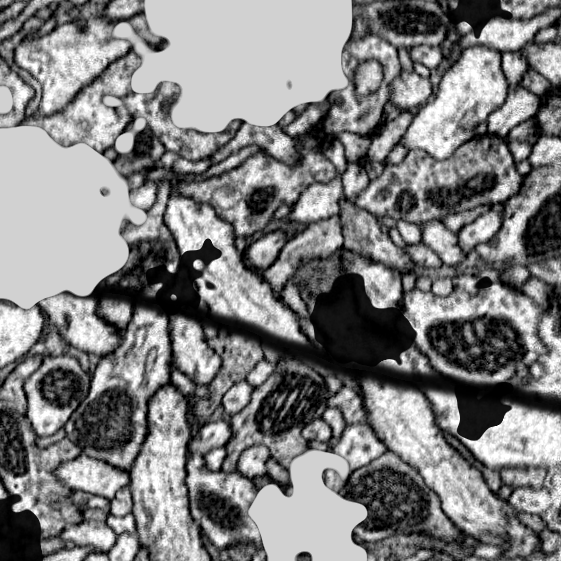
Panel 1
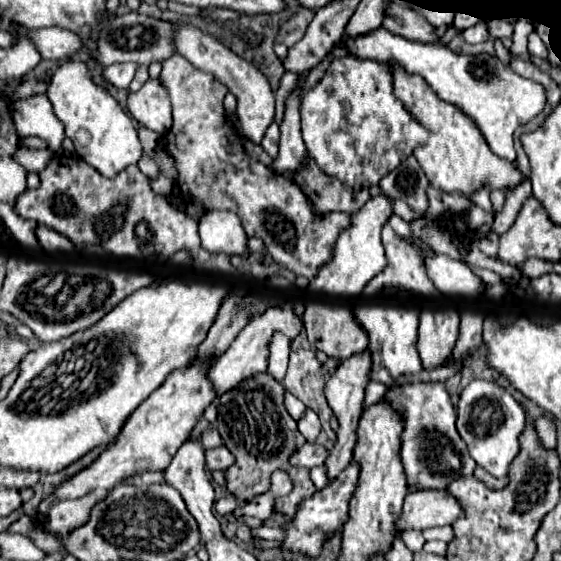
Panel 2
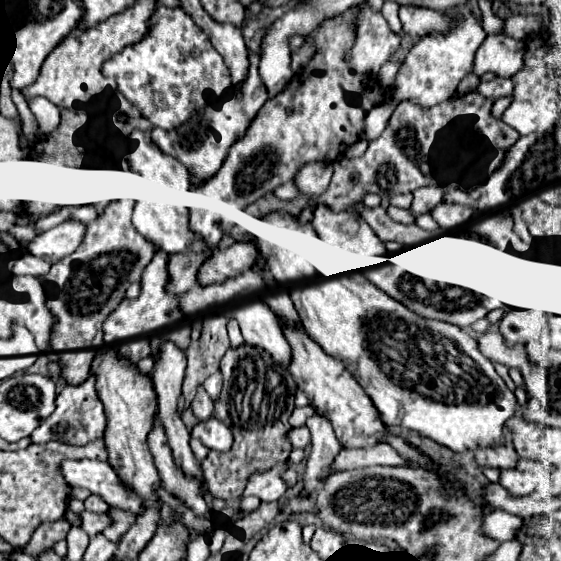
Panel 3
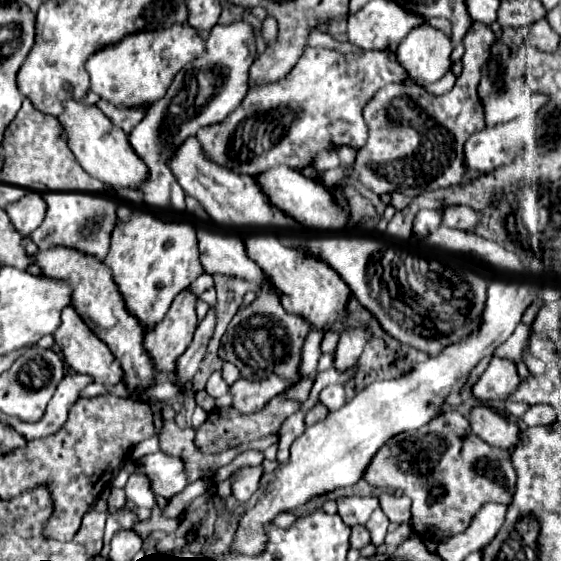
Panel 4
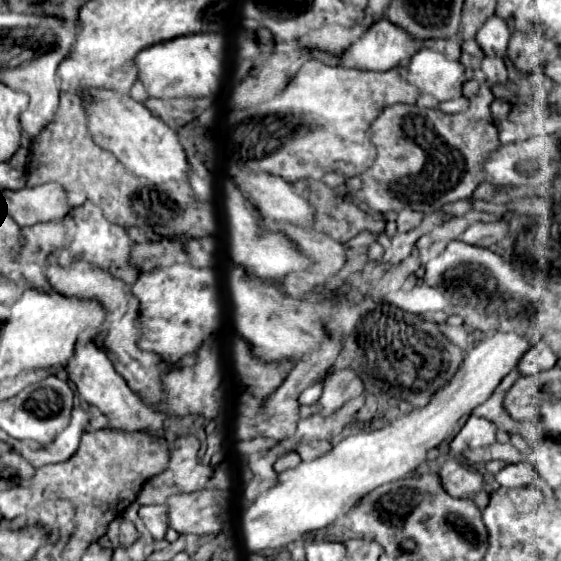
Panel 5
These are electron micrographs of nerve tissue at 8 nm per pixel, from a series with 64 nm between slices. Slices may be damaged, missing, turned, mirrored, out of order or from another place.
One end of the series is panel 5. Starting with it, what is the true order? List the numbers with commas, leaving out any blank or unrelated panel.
5, 4, 3, 2, 1

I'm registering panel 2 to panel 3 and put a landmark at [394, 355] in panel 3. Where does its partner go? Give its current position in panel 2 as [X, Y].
[116, 364]

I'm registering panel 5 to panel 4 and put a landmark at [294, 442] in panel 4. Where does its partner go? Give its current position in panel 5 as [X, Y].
[260, 485]

